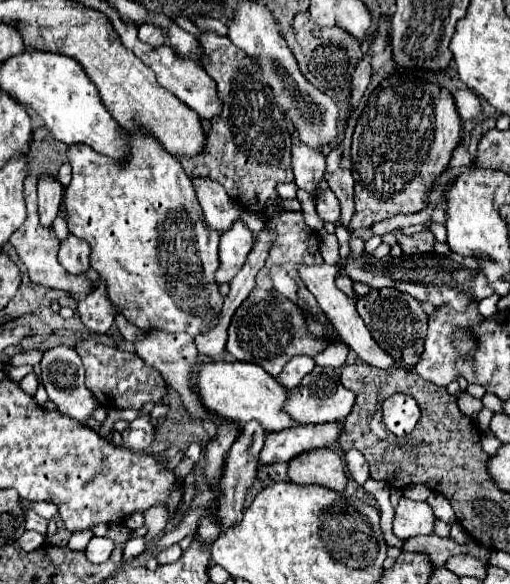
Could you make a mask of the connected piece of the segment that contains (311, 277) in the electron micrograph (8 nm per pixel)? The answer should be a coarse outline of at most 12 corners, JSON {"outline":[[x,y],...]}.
{"outline":[[299,266],[341,340],[377,368],[397,362],[377,346],[355,302],[337,284],[337,266]]}

